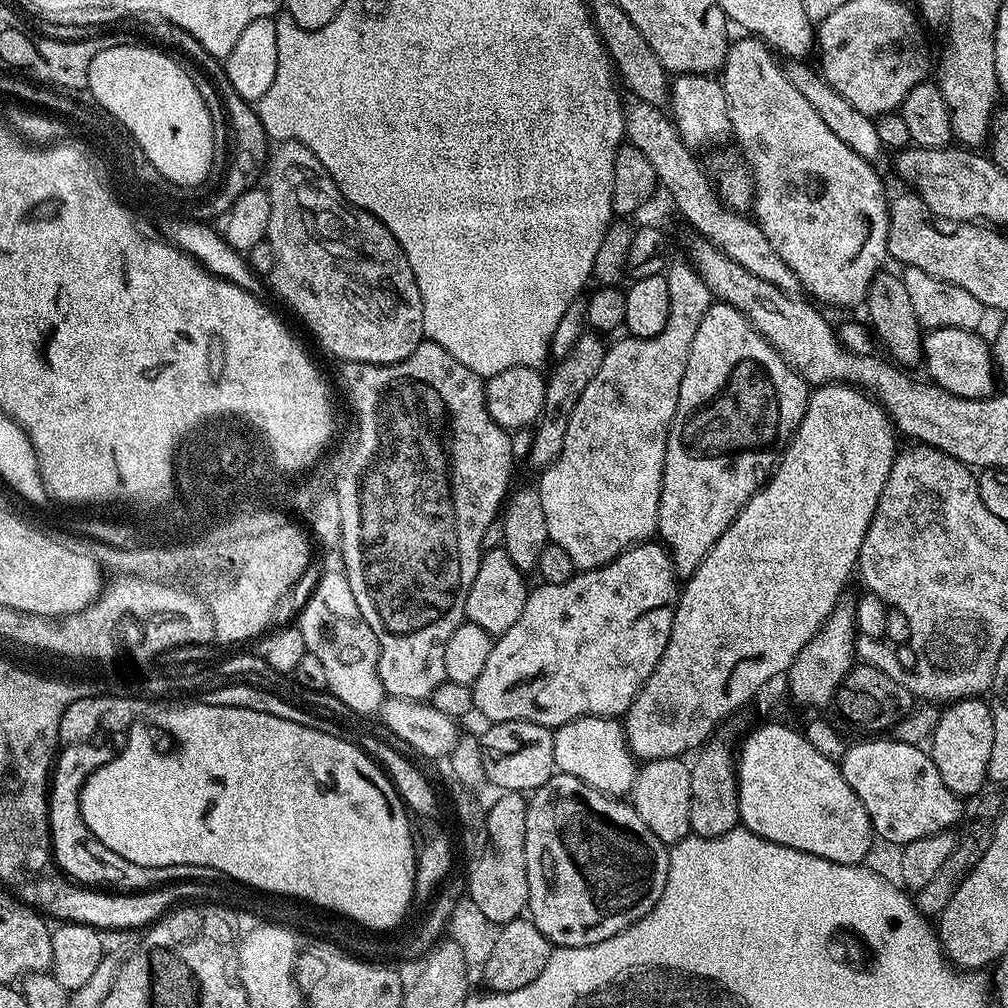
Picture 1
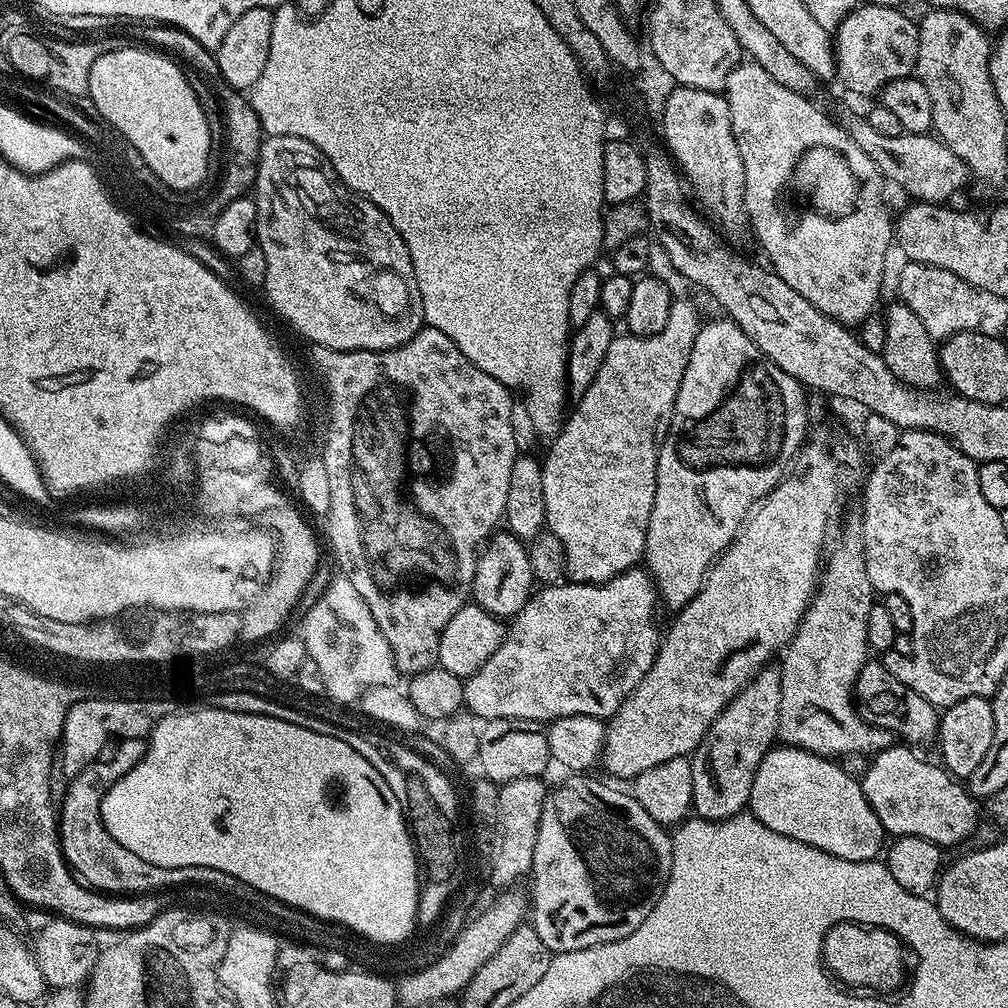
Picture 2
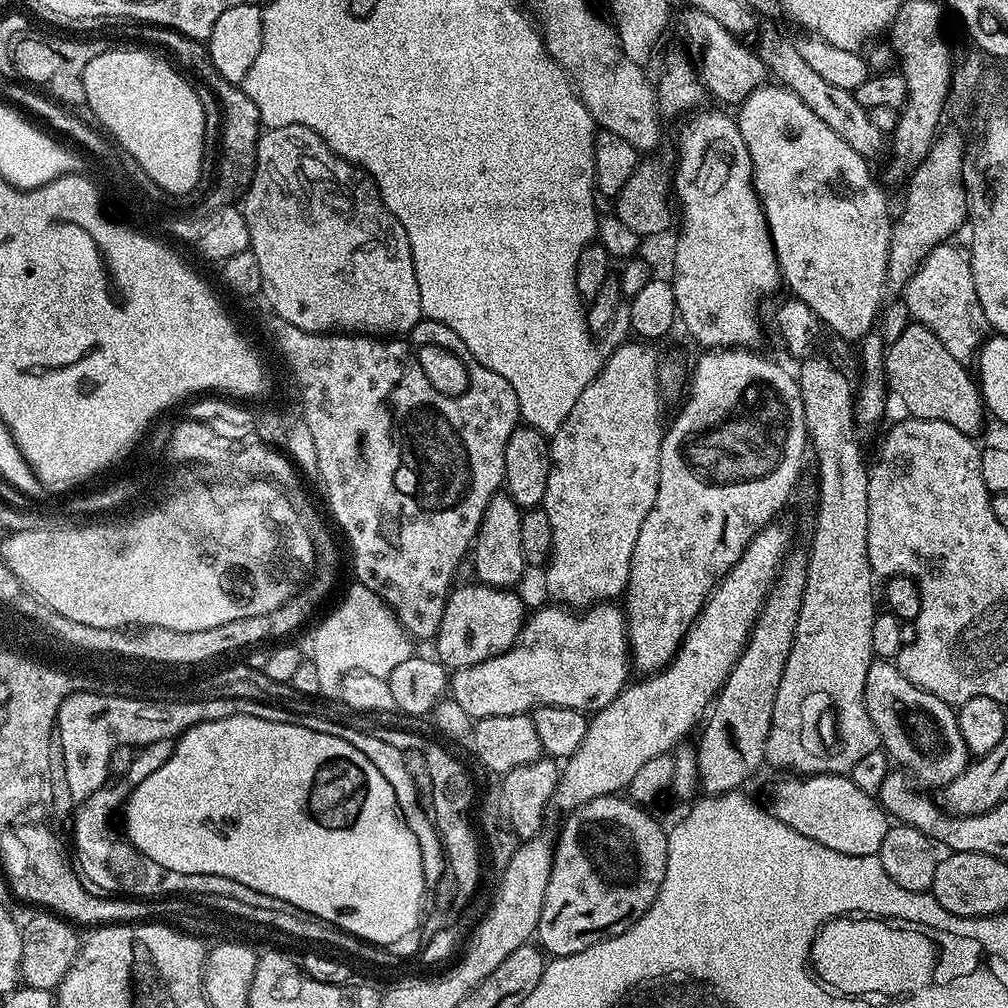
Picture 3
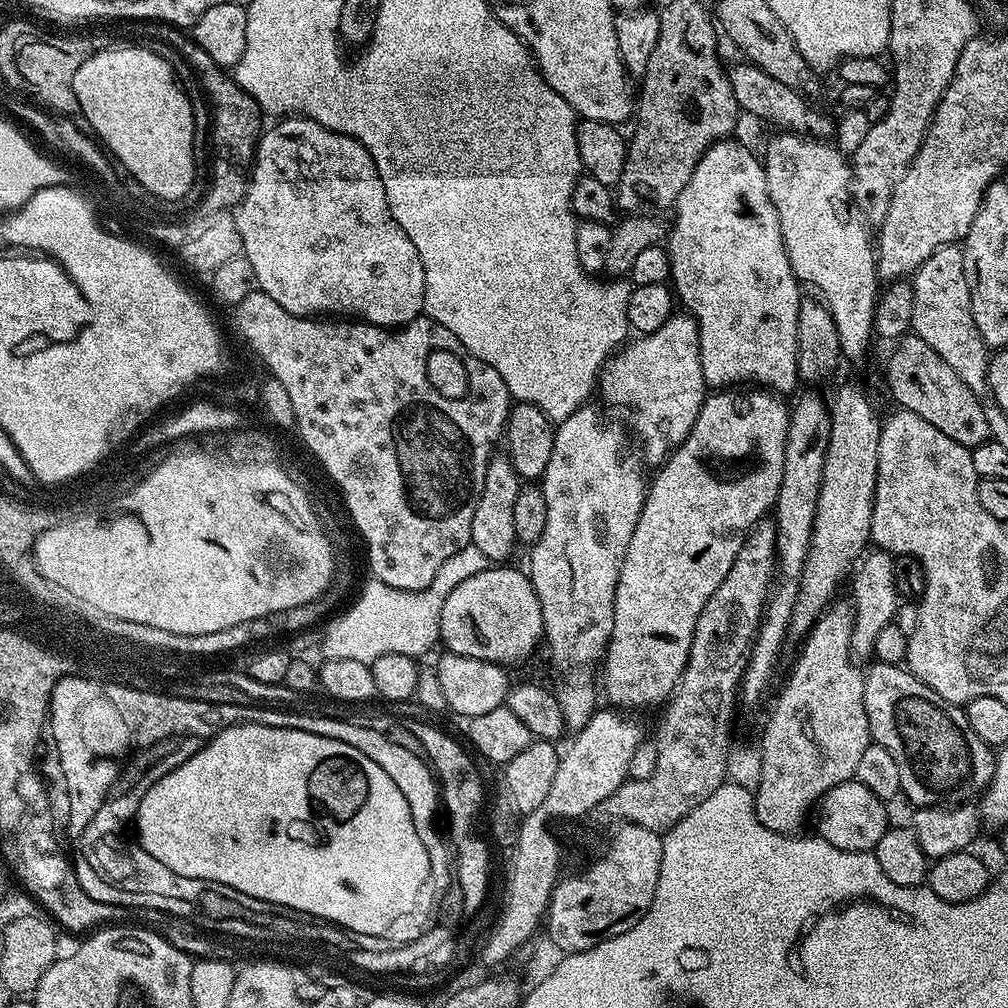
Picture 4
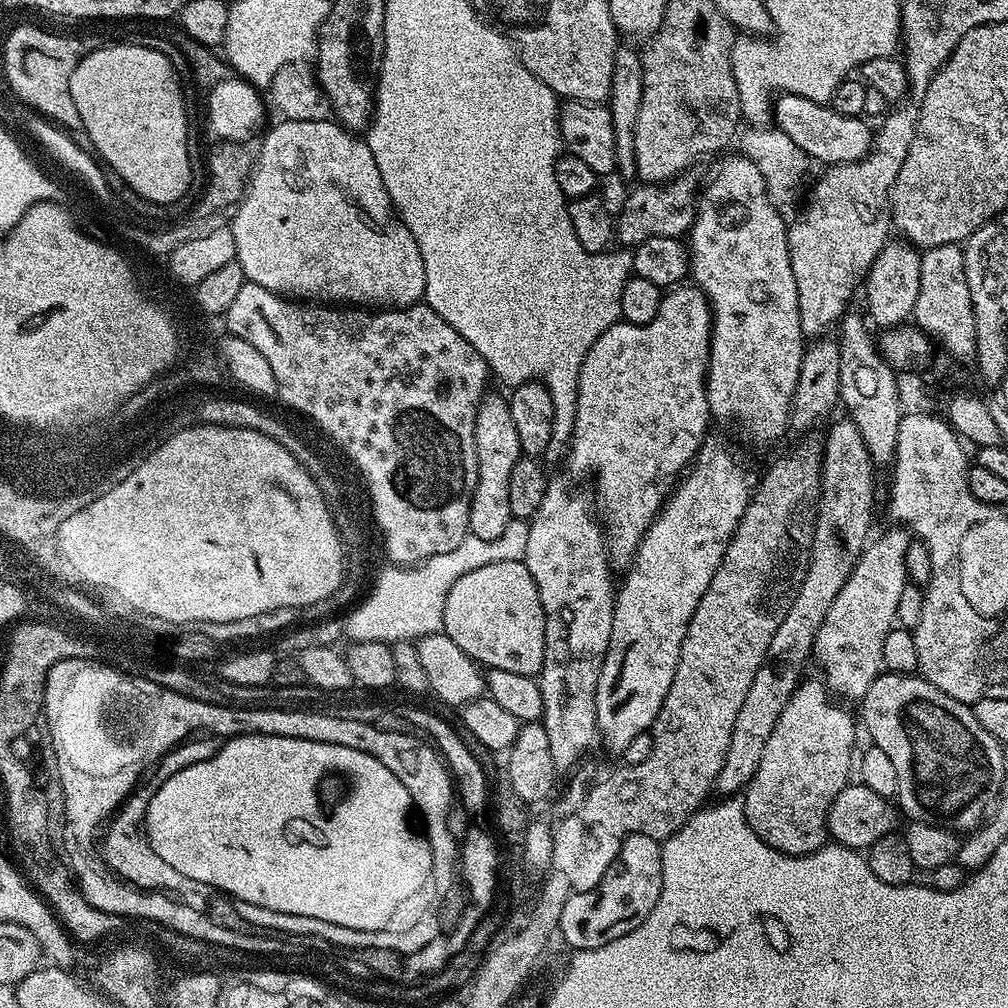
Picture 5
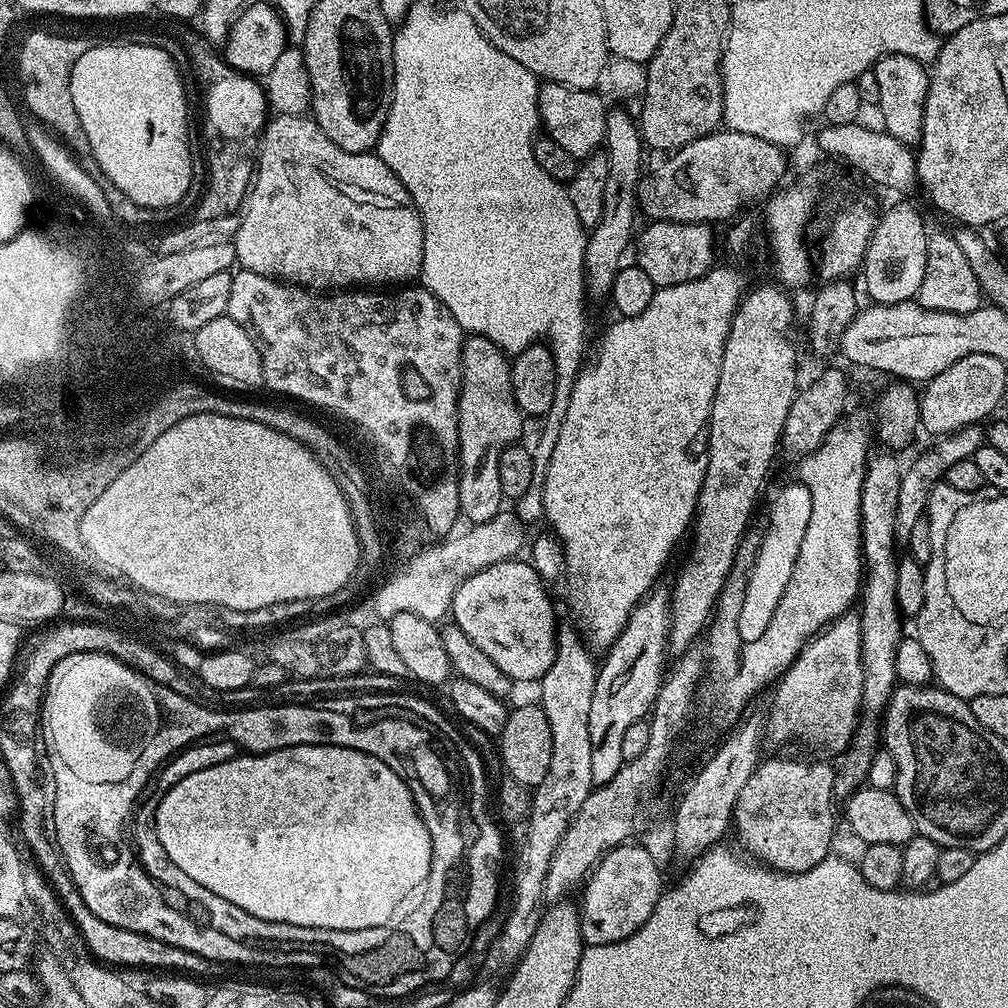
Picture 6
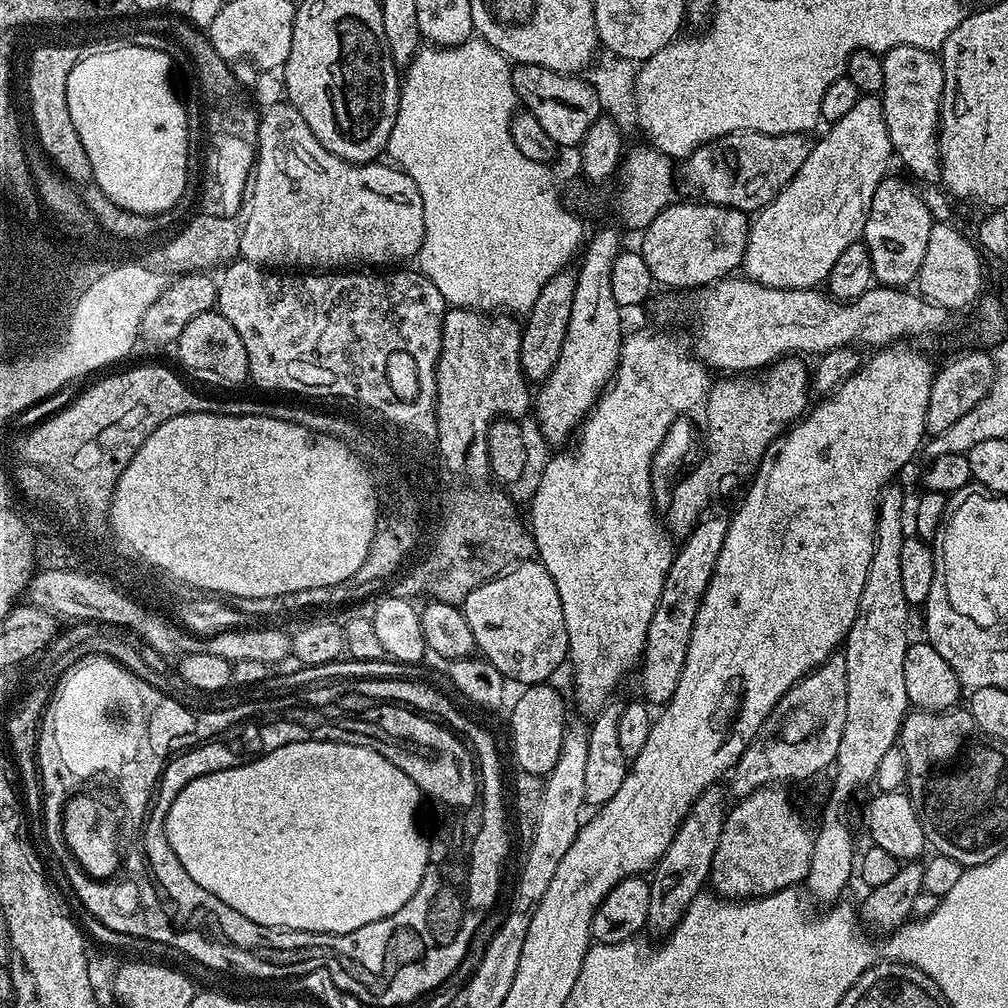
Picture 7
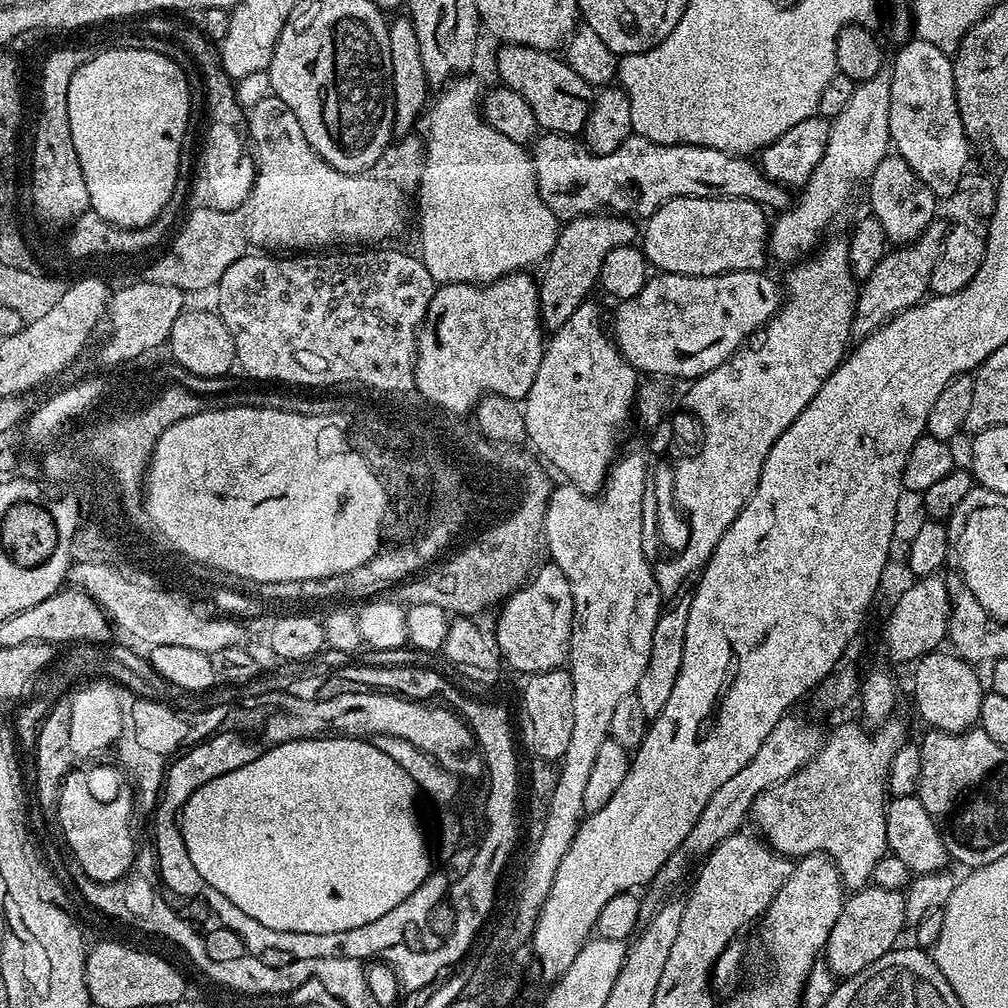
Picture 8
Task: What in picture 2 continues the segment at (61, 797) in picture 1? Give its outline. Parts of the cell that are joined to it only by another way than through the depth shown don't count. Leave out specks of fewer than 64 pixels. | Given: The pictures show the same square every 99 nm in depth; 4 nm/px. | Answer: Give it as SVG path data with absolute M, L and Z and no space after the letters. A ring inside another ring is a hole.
M141 738L120 740L111 749L111 752L113 752L109 760L101 758L96 763L83 768L78 775L71 777L70 783L72 785L69 786L68 793L64 796L64 805L59 805L58 808L60 850L64 853L64 859L67 860L68 867L83 883L105 894L156 894L161 891L159 888L176 890L176 878L182 878L182 874L176 874L176 868L154 866L150 862L130 854L130 850L123 848L109 832L105 831L104 821L100 819L100 803L104 801L104 793L108 791L114 781L121 780L144 757L145 747L145 741Z

